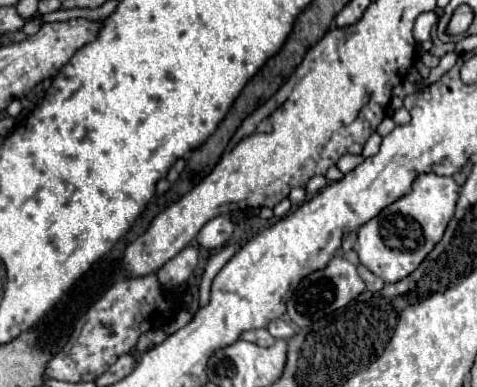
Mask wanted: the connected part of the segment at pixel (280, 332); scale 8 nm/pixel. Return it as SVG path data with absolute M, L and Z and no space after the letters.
M274 319L272 323L268 323L266 329L274 339L290 339L294 335L292 327L284 319Z

